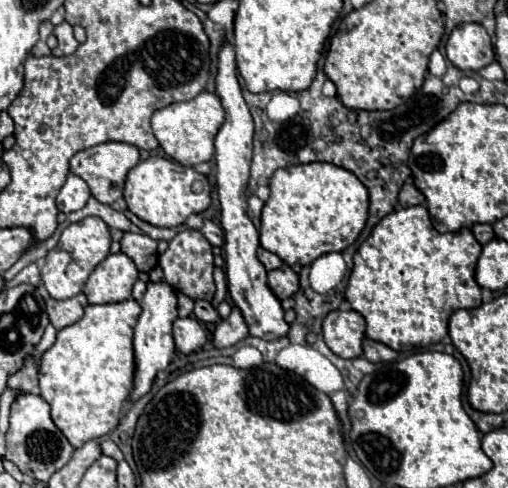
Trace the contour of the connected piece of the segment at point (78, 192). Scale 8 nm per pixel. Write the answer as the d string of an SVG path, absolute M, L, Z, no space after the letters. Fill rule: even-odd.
M69 174L67 182L63 184L63 188L57 196L57 208L63 214L71 214L75 210L81 210L89 198L91 198L91 192L89 192L87 184L79 176Z

